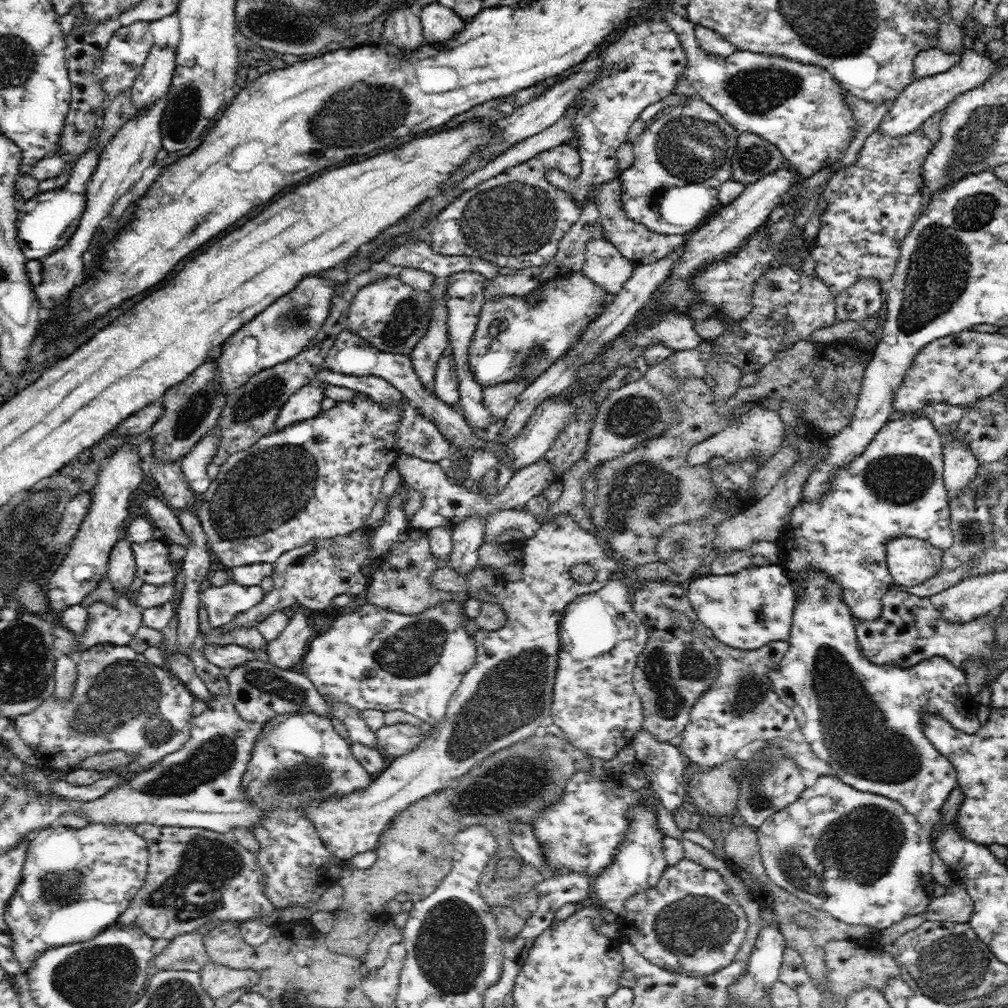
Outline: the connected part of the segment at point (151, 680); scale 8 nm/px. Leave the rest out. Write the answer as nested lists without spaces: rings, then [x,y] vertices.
[[[96,643],[95,646],[92,646],[86,651],[82,651],[77,656],[76,688],[72,700],[67,703],[68,705],[55,704],[53,703],[53,699],[51,699],[50,703],[44,702],[32,712],[18,717],[14,716],[14,718],[10,718],[10,720],[12,721],[12,724],[15,725],[16,731],[19,733],[19,736],[24,743],[34,751],[34,755],[40,757],[40,761],[42,761],[40,766],[59,769],[76,764],[77,762],[82,762],[82,760],[89,756],[94,756],[94,754],[110,752],[111,750],[124,750],[128,751],[128,753],[134,753],[134,762],[130,762],[128,766],[116,766],[116,768],[112,768],[112,771],[118,772],[122,776],[128,771],[137,773],[142,769],[151,767],[153,764],[159,763],[164,756],[180,750],[182,746],[185,745],[185,742],[190,738],[190,720],[193,718],[192,703],[194,700],[193,694],[185,687],[185,684],[177,676],[174,676],[168,668],[163,669],[156,666],[156,664],[147,660],[144,657],[144,654],[136,653],[132,648],[125,644]]]

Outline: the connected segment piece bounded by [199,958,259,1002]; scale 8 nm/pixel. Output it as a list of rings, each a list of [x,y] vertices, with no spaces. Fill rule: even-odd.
[[[210,958],[204,966],[201,966],[199,975],[202,988],[215,1002],[228,992],[236,988],[255,985],[259,980],[259,974],[252,969],[233,969],[226,965],[216,964]]]

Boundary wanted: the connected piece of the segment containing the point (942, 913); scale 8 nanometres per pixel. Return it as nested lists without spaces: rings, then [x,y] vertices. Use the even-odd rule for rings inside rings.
[[[952,879],[945,894],[934,897],[924,913],[929,921],[964,923],[970,920],[973,906],[973,900],[966,892],[965,886]]]

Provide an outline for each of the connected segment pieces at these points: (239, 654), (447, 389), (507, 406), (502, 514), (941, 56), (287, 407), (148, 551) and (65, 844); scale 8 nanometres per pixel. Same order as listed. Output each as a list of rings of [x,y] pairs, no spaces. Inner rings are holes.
[[[206,643],[202,647],[202,653],[204,653],[204,659],[208,660],[208,663],[220,666],[226,671],[236,666],[242,666],[250,660],[267,660],[266,648],[250,652],[246,648],[240,647],[239,644],[211,646],[210,643]]]
[[[448,342],[448,346],[446,346],[446,350],[443,352],[442,358],[440,358],[440,360],[438,360],[438,366],[436,366],[436,372],[435,372],[435,392],[437,394],[437,397],[440,400],[444,401],[444,404],[447,404],[447,406],[449,406],[450,408],[457,408],[458,407],[458,400],[460,400],[460,384],[459,384],[459,378],[457,377],[457,370],[456,370],[456,361],[454,360],[454,357],[451,355],[451,348],[449,347],[449,342]]]
[[[517,379],[492,387],[484,387],[482,390],[484,406],[490,411],[494,420],[505,420],[528,386],[529,382]]]
[[[518,509],[500,510],[486,518],[484,529],[484,542],[494,542],[494,538],[507,529],[518,529],[524,533],[525,538],[531,538],[542,524],[529,513]]]
[[[939,46],[928,50],[920,51],[914,57],[913,78],[924,78],[934,76],[941,72],[946,72],[953,64],[956,64],[963,53],[964,48],[959,53],[944,53]]]
[[[314,380],[313,383],[300,388],[282,404],[278,413],[275,430],[279,431],[291,424],[314,418],[321,411],[321,402],[325,398],[324,388],[328,384]]]
[[[151,538],[143,543],[131,542],[131,549],[136,561],[136,576],[146,584],[166,586],[175,584],[176,569],[182,562],[170,562],[171,556],[165,540]]]
[[[89,822],[80,829],[60,824],[40,829],[28,843],[25,857],[20,882],[8,901],[4,915],[12,937],[12,952],[17,956],[24,973],[34,966],[34,960],[46,948],[58,948],[90,940],[116,923],[144,884],[149,852],[147,842],[137,835],[132,824]]]

